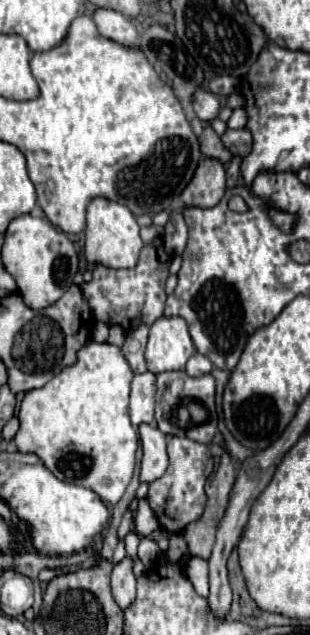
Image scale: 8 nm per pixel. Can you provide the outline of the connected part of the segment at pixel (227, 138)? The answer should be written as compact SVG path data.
M228 128L222 136L222 142L232 152L232 156L246 156L252 148L252 136L246 128L240 128L240 130Z

